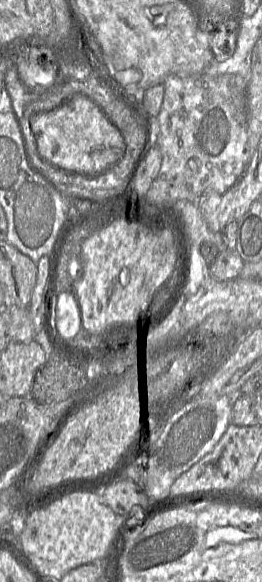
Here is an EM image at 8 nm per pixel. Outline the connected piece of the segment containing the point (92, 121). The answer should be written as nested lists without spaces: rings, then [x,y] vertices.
[[[74,95],[52,110],[35,114],[31,118],[31,130],[40,156],[69,172],[100,174],[115,165],[125,153],[125,143],[119,129],[84,95]]]

